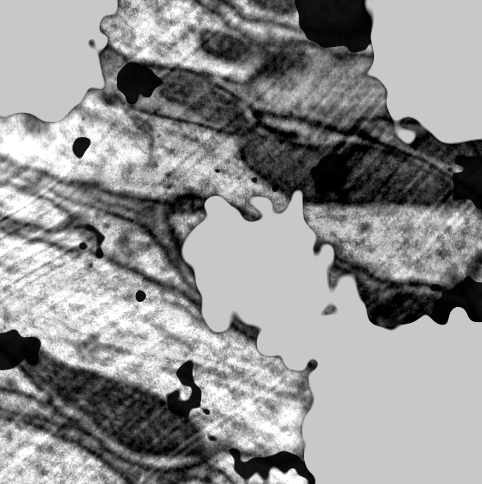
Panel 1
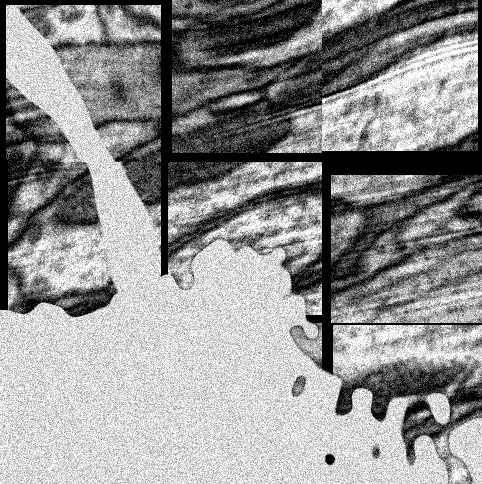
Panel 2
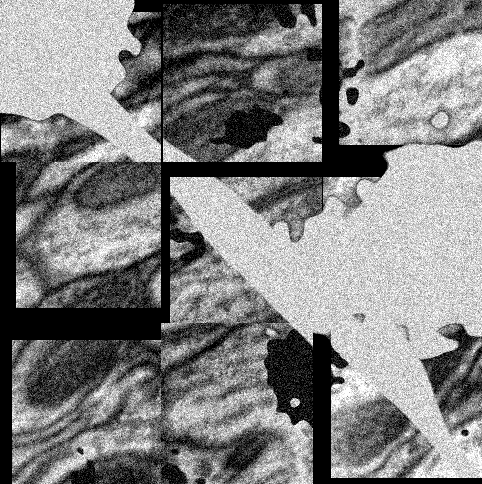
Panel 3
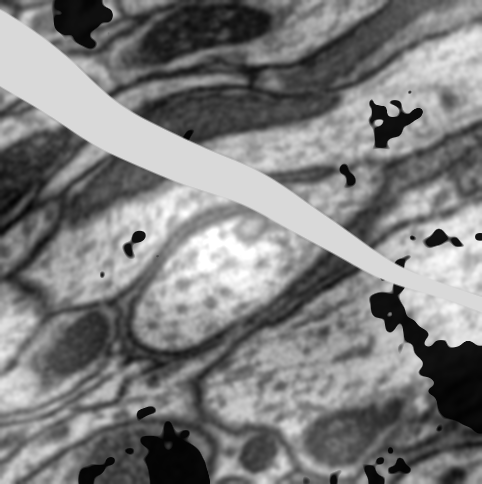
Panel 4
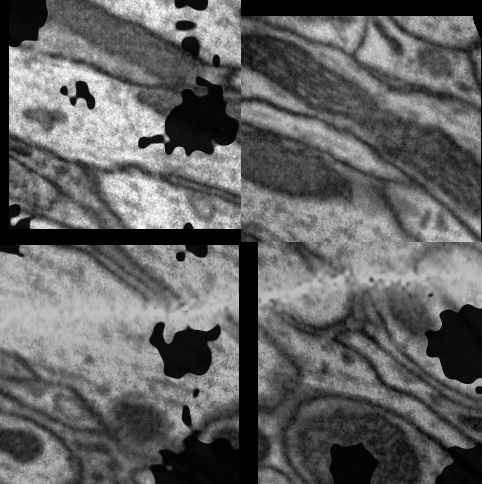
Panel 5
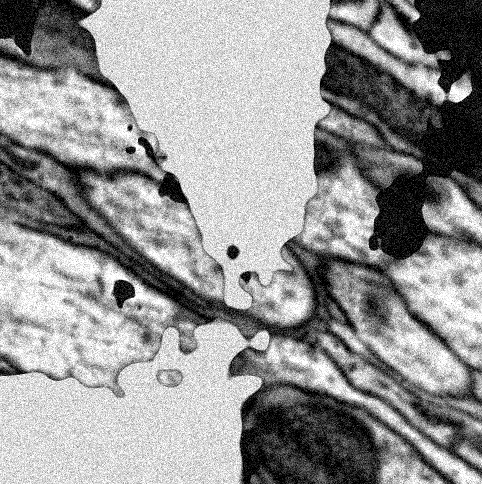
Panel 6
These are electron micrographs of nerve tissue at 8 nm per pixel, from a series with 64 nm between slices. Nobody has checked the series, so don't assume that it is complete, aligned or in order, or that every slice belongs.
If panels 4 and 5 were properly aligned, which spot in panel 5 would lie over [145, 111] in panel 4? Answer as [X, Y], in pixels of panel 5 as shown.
[324, 156]

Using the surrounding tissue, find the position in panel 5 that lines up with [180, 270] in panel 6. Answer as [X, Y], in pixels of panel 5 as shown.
[163, 275]

